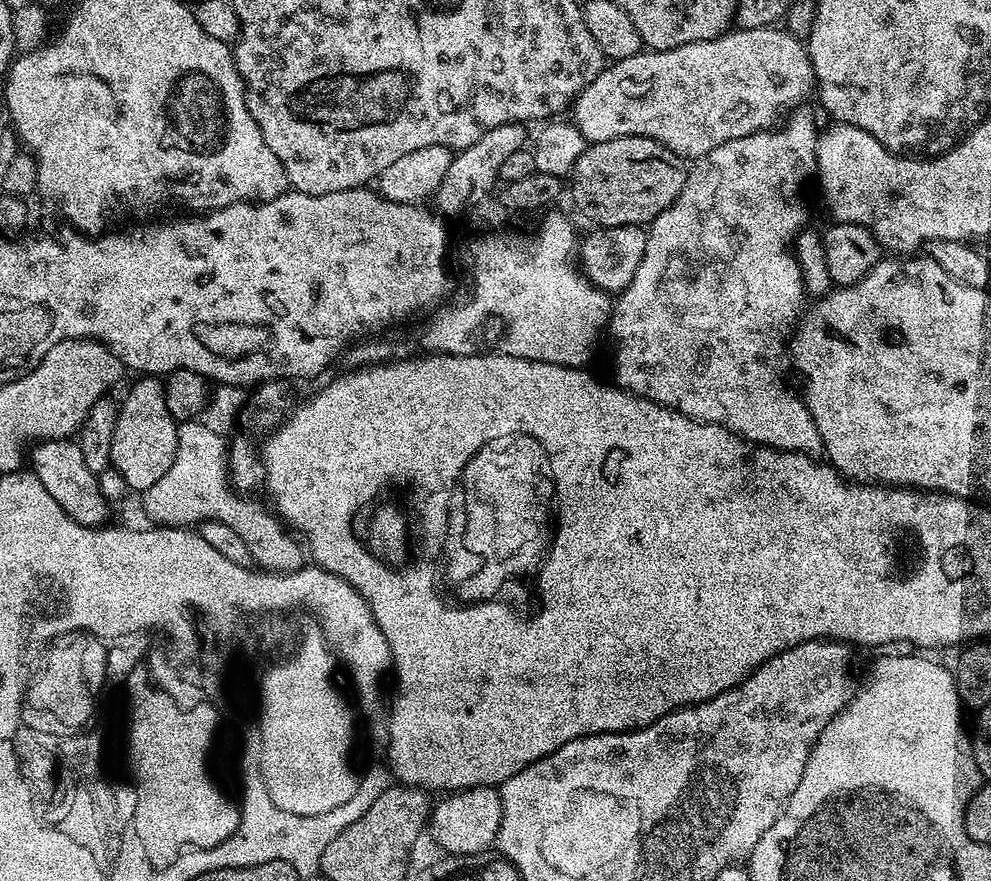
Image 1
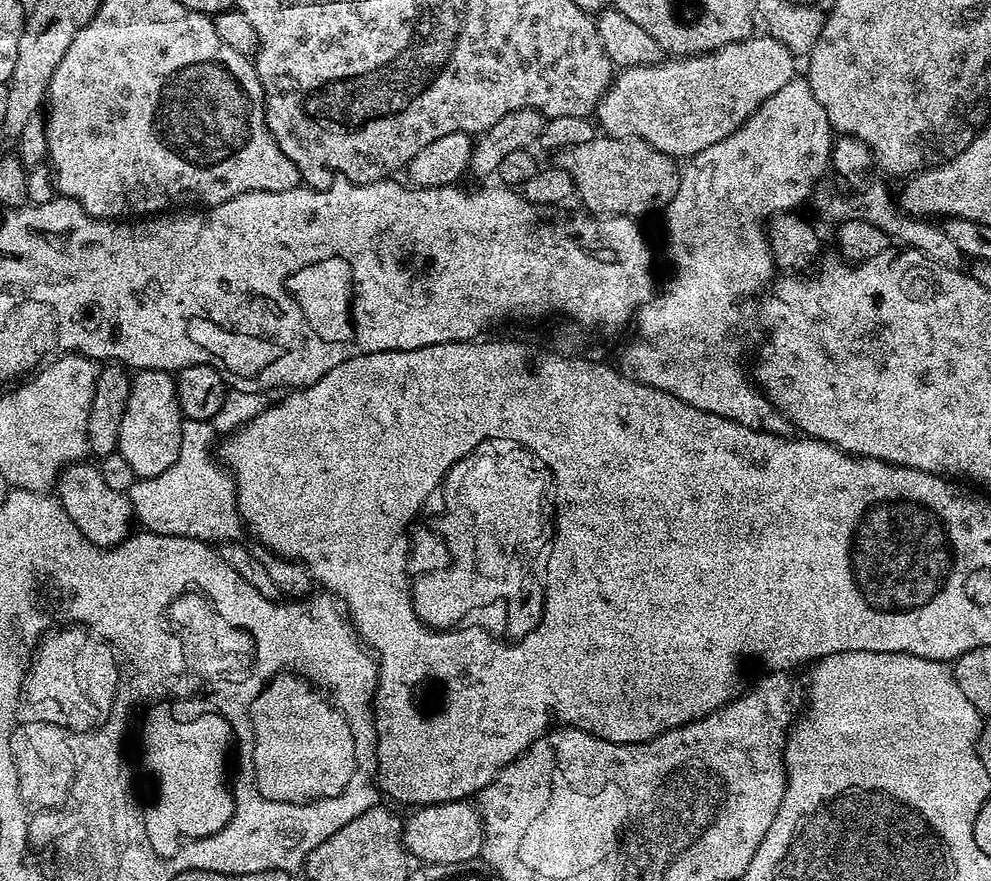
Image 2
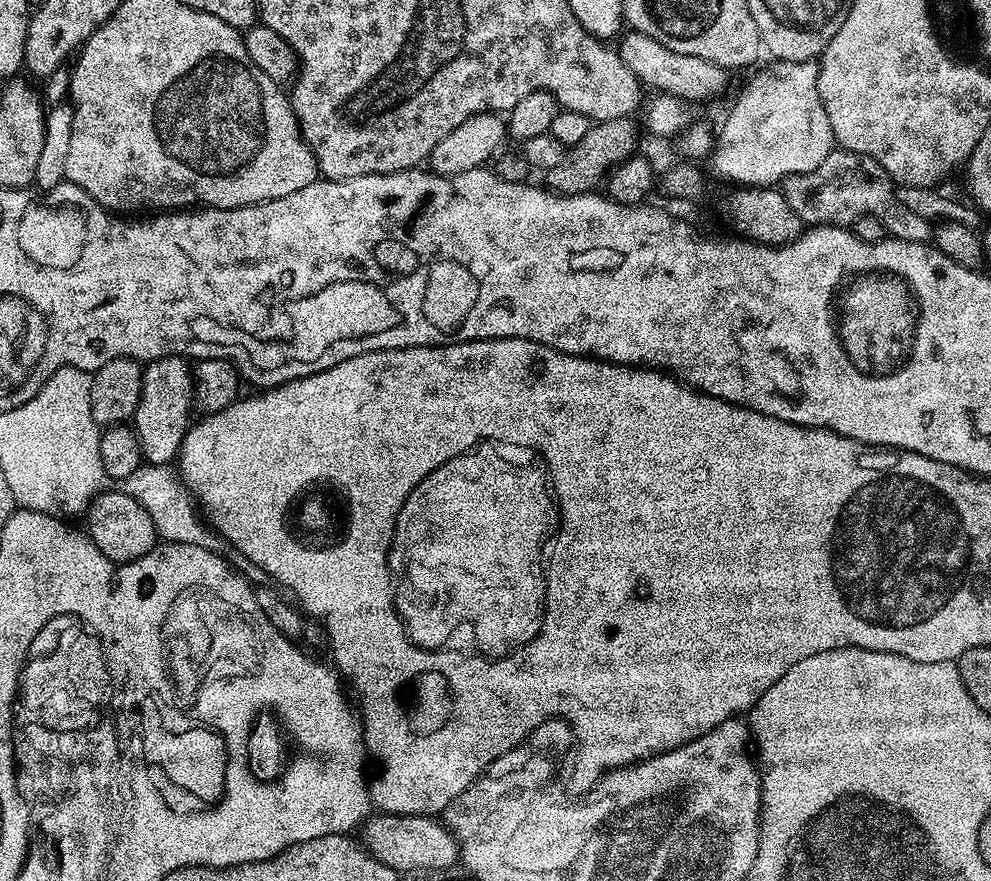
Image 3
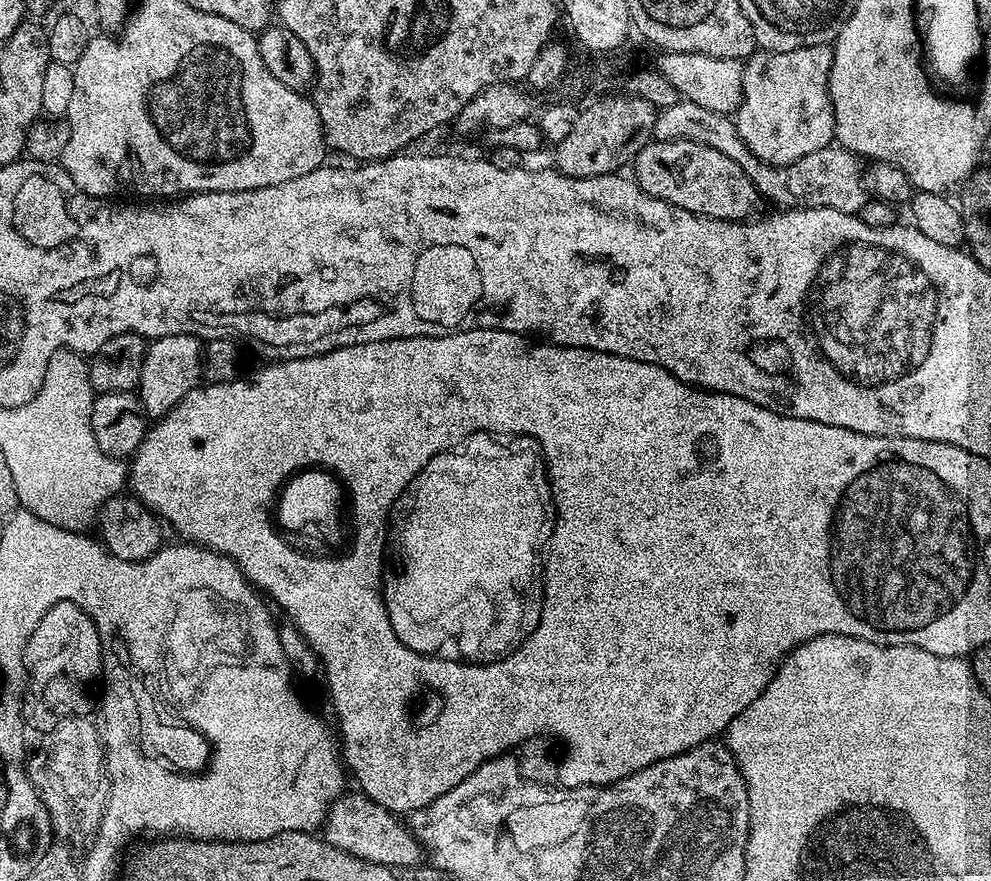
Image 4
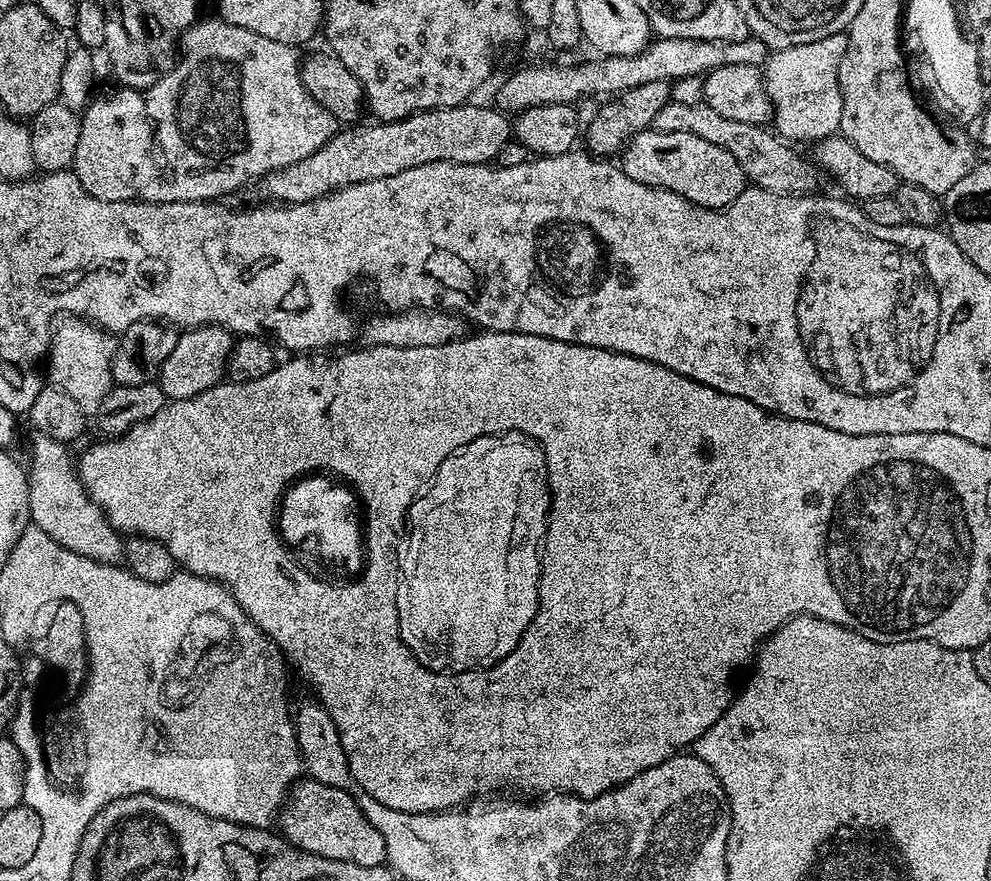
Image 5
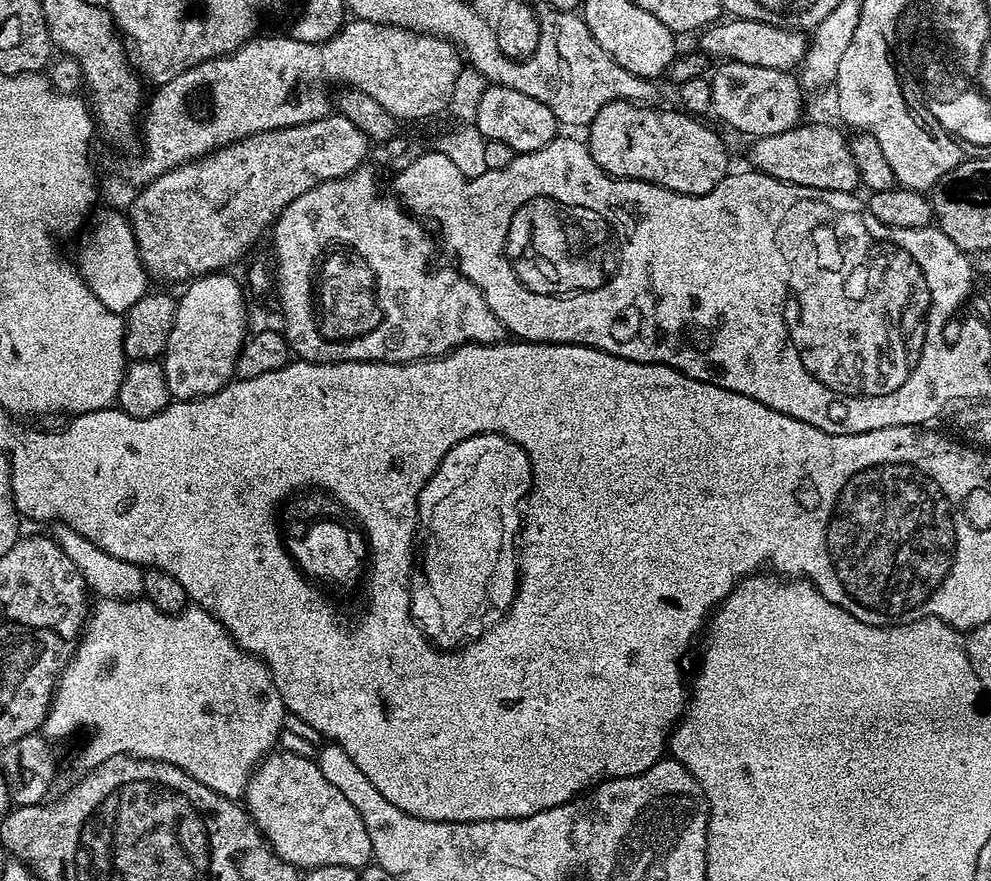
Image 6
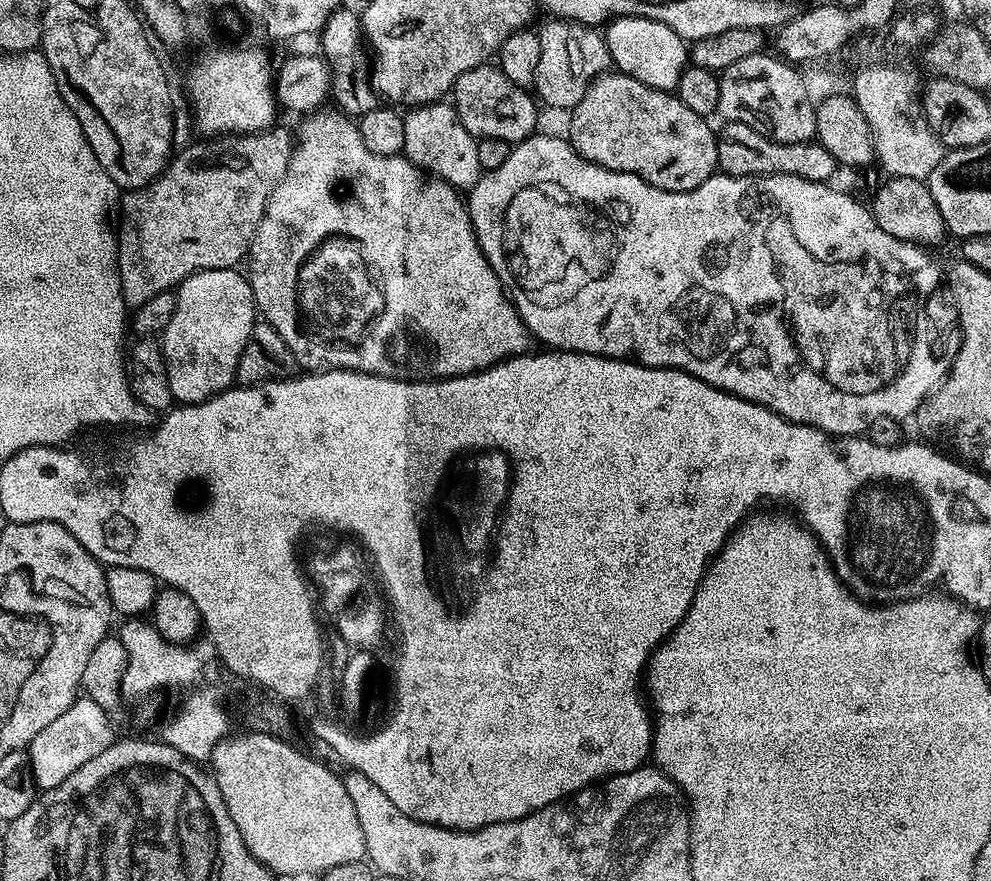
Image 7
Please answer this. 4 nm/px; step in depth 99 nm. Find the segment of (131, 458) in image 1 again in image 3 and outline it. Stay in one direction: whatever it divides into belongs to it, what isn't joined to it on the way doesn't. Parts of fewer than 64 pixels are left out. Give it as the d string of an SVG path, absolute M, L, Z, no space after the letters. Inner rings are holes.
M165 354L159 360L150 360L143 365L142 394L136 407L134 427L140 443L141 457L149 465L171 465L179 457L184 434L190 427L189 412L193 409L192 385L194 372L184 360Z

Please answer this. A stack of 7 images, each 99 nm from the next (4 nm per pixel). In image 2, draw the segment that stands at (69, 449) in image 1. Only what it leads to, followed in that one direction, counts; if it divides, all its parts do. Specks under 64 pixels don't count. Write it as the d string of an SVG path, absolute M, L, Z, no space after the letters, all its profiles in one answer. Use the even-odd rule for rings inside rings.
M88 463L69 464L61 472L60 479L56 481L54 492L66 514L70 514L70 522L74 522L78 530L82 530L82 534L90 543L97 544L100 548L114 548L129 539L133 531L131 530L132 524L134 525L132 501L125 493L106 486L99 467L95 463Z

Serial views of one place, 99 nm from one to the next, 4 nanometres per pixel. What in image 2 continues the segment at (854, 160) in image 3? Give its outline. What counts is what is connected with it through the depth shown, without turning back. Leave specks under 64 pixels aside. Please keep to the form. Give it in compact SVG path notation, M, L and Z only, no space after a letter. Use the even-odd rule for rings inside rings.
M872 184L865 190L861 196L839 196L836 192L820 192L817 191L814 196L816 200L816 208L828 220L836 220L835 222L843 222L845 220L855 220L857 218L866 217L871 224L878 226L878 230L882 230L889 239L896 239L904 244L905 247L911 248L913 251L928 255L930 259L938 261L939 264L947 268L963 267L964 255L960 248L956 246L947 236L941 225L934 223L926 218L917 218L908 215L888 193L888 188L884 184Z

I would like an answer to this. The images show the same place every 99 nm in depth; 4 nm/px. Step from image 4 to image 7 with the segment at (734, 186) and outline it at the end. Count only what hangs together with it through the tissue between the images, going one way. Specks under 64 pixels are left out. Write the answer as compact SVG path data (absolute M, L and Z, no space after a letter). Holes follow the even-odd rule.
M622 71L601 72L585 89L570 116L572 121L568 124L566 136L582 159L611 172L634 174L664 192L689 192L702 186L702 182L717 171L718 136L712 133L709 121L694 114L694 110L689 110L671 91L663 92L646 86Z

